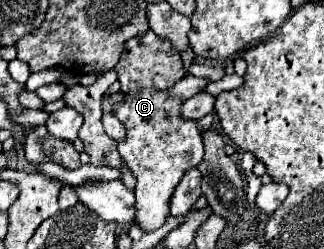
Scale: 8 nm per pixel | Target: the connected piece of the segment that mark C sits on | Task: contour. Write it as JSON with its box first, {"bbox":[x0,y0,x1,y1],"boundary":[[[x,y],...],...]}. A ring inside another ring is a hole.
{"bbox":[112,31,204,231],"boundary":[[[154,31],[128,39],[114,69],[122,85],[120,93],[124,93],[124,101],[116,103],[112,113],[126,127],[126,137],[118,143],[118,153],[136,177],[136,223],[152,231],[170,215],[168,201],[184,171],[200,163],[204,155],[202,135],[196,121],[182,117],[180,107],[184,99],[166,93],[186,75],[182,57],[168,39],[160,39]]]}

